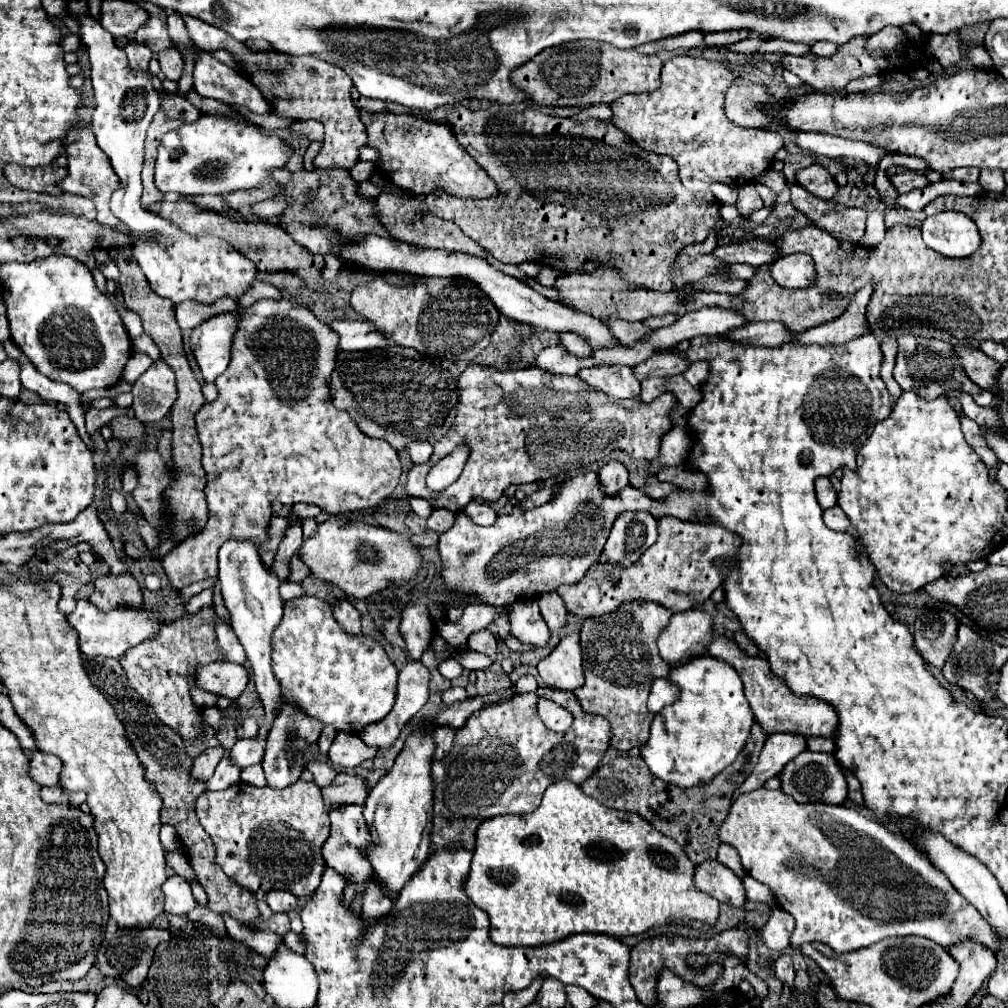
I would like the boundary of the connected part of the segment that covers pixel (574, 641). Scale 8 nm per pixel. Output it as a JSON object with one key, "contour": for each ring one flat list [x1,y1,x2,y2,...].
{"contour":[[566,632,562,634,558,646,538,662,540,678,558,690,576,690,584,684,582,676,582,654,580,654,580,634]]}

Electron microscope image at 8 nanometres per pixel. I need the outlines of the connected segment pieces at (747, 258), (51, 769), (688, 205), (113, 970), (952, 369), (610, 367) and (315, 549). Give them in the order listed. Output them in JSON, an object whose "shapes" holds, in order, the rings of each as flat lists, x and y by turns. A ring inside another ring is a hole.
{"shapes":[[[756,238,746,242,734,242,726,246,718,246,714,250,714,256,720,258,724,264,740,262,740,264,752,264,752,266,764,266,776,258,778,250,770,240]],[[34,750,28,776,40,786,56,786,60,782,60,758]],[[496,104,490,110,454,106,448,112,448,126,466,152,494,180,498,196,486,200,454,200,444,190,434,190,426,196,426,204,432,214,456,222,466,236,480,242,480,246,504,264,536,262,546,266,548,262,552,268,570,272,596,260,598,266,616,268,620,278,632,288,670,292,674,286,668,270,676,254,688,244,704,242,720,220,720,202,712,194,684,190,672,158,640,148,630,134,618,130,612,122,596,118,576,122,568,116,550,116,532,106,516,110,514,106],[668,232,676,232,674,242,668,242]],[[120,928,114,934,106,934,96,964,104,976,122,978,140,960,140,954,154,952,160,942,160,932,156,928]],[[902,334,898,338,898,358,896,358,896,366,894,366,894,380,900,384,902,390,916,392,920,398,926,398,926,400,934,400,934,398,942,396,944,390,952,388,952,390,968,392,980,406,990,406,994,402,994,396,990,392,986,392,980,386,976,386,974,382,970,382,970,378,964,374,964,368,960,366,960,362,956,362,956,356,952,354,952,346,942,340,936,340,936,338]],[[604,364,604,366,592,366,582,368,578,372,578,378,592,386,594,390,600,390,608,394,610,398,636,398,640,396,640,382,632,378,632,368,622,364]],[[330,516,318,524,316,532,304,538,298,554,310,568,312,576,330,582,352,598,368,598,390,584,406,582,418,574,422,564,422,556,416,552,416,546,402,534,340,516]]]}

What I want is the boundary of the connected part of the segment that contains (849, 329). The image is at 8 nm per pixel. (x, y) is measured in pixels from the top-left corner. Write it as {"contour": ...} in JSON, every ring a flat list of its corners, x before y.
{"contour":[[872,284,862,286,856,296,850,300,848,308,842,316,838,316,832,322,820,324,810,328,808,332,802,332,796,340,798,344,846,344,848,340,860,338,870,332,870,324,866,320,866,306,870,302,870,296,874,292]]}

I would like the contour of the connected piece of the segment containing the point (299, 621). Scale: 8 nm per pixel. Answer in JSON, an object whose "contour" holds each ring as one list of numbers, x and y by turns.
{"contour":[[302,596,284,602,282,622,272,634,272,672,280,682,280,702,274,714,282,712,284,698,306,716,334,726,336,732,358,734,364,730,364,726,382,720,392,710,396,700,398,670,390,662,384,648,370,636,360,634,360,638,352,638,352,634,344,634,332,616,330,604,314,596]]}

